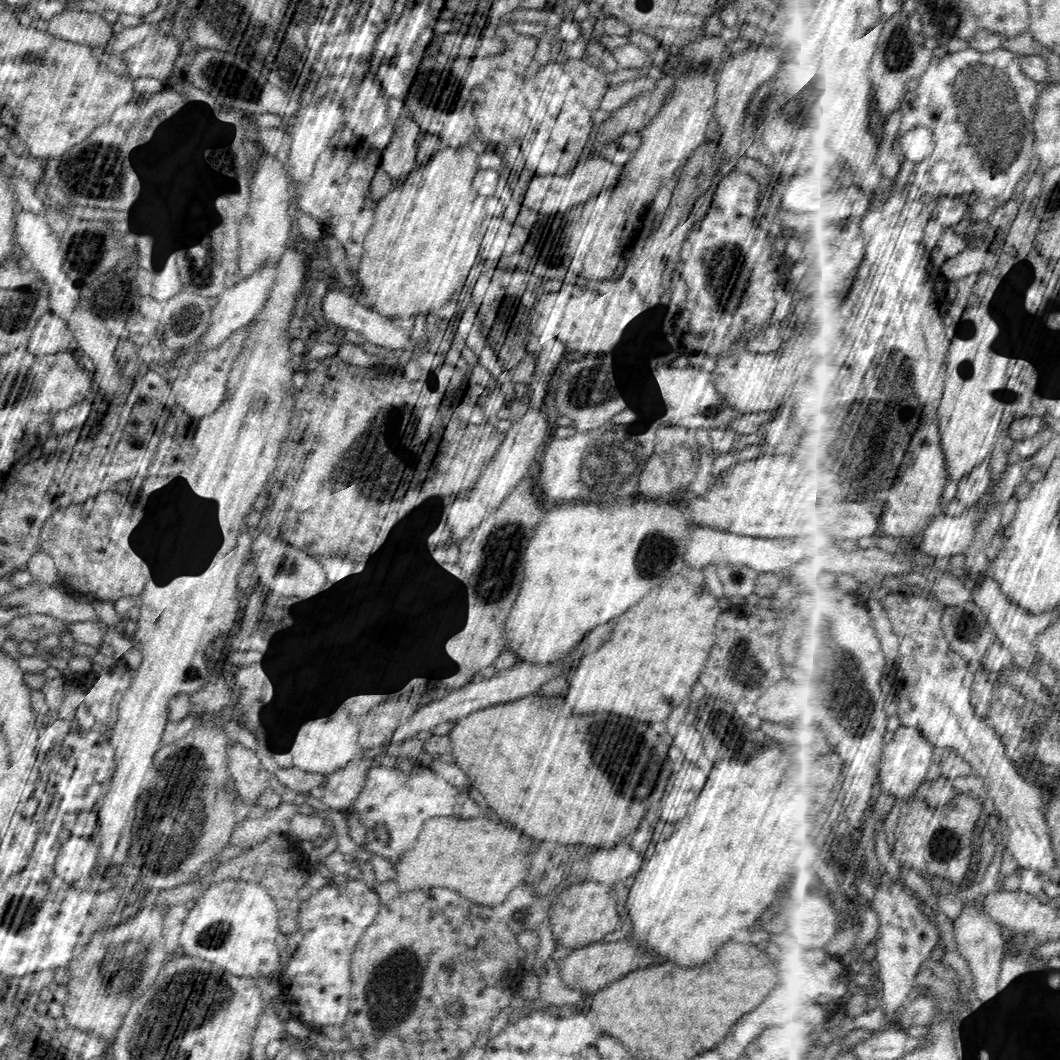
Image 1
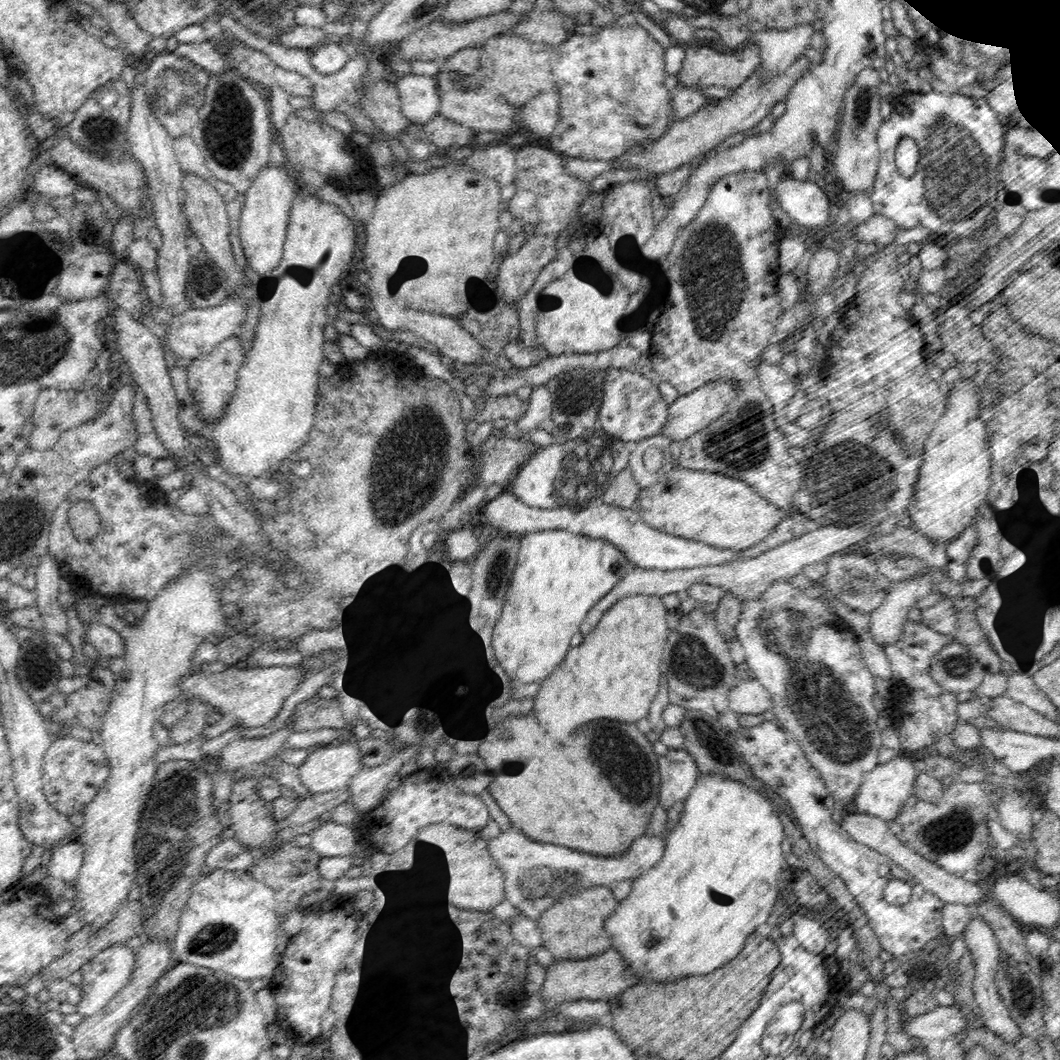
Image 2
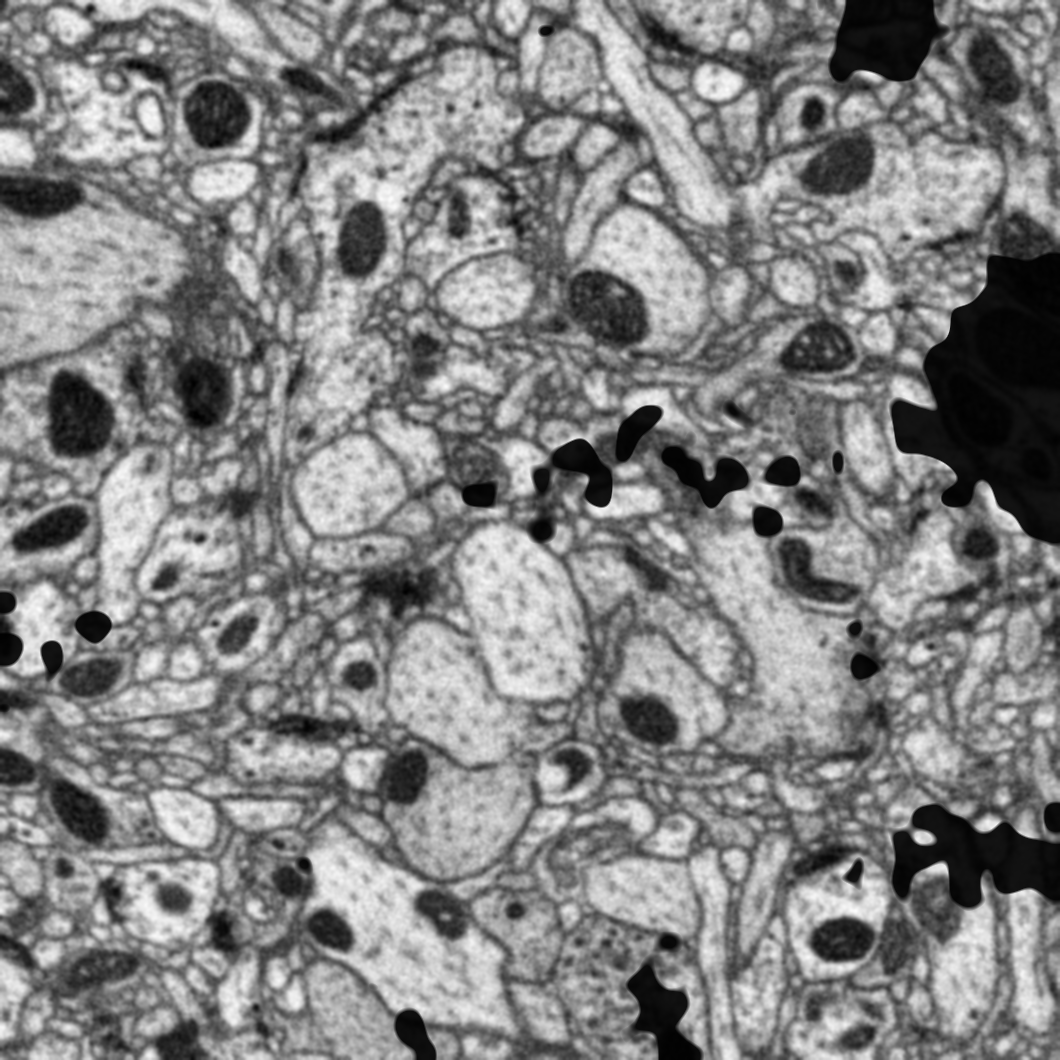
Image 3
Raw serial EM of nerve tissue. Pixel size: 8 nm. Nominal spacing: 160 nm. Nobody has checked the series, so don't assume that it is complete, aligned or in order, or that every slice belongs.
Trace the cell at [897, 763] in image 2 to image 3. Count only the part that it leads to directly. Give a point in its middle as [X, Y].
[185, 819]

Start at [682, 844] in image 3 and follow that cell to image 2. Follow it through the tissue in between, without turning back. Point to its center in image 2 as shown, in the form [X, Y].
[331, 840]

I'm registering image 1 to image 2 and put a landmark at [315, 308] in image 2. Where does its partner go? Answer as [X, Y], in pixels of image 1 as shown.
[294, 329]

